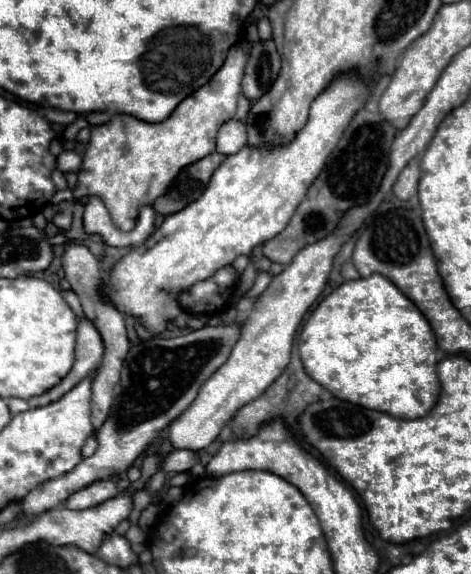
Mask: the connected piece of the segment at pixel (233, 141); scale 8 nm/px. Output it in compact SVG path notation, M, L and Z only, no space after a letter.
M227 121L217 133L217 151L223 155L233 155L247 143L247 129L241 121Z

